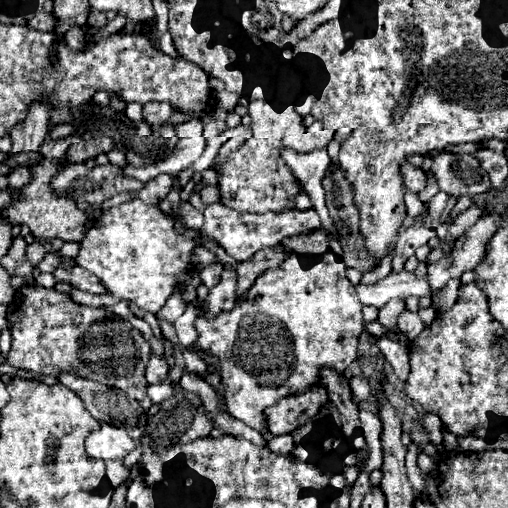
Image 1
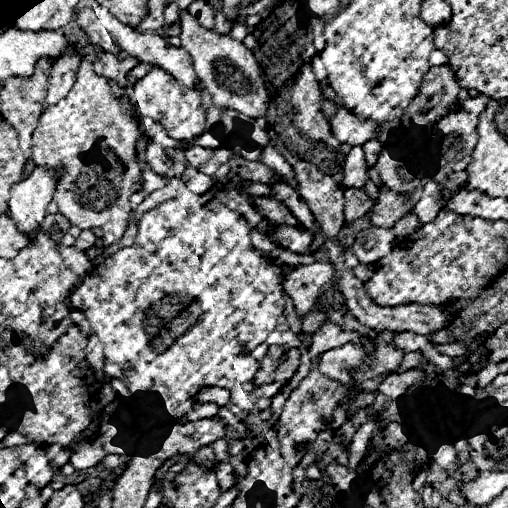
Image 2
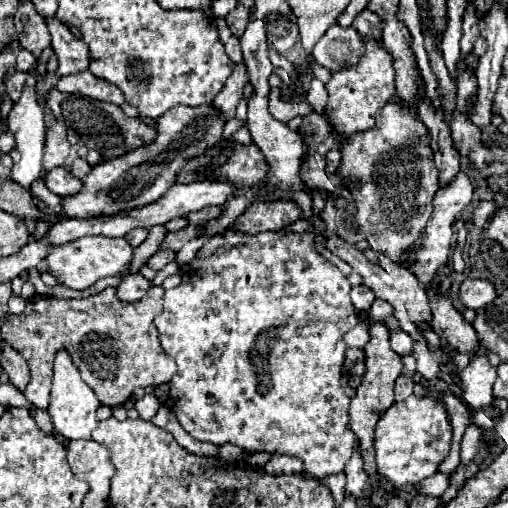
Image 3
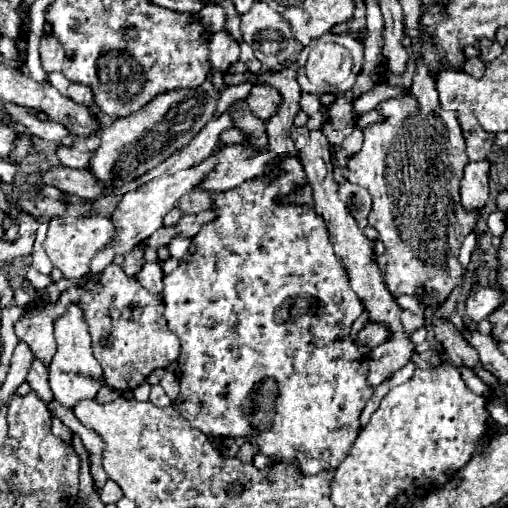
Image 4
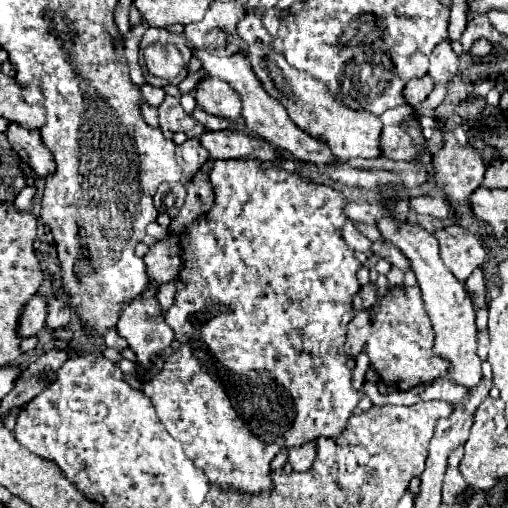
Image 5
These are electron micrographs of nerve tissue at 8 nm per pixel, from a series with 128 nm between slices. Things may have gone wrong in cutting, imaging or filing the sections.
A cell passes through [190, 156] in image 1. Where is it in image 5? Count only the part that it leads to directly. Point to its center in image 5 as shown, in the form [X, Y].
[251, 29]

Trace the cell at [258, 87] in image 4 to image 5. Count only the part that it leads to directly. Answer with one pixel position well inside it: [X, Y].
[215, 96]

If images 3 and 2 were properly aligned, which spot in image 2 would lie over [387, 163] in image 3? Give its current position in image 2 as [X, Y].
[389, 318]

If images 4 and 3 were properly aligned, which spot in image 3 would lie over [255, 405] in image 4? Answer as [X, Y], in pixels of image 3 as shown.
[245, 420]

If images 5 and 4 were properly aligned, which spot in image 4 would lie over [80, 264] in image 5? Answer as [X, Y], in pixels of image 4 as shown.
[443, 259]

